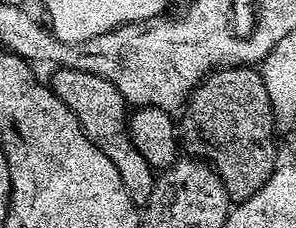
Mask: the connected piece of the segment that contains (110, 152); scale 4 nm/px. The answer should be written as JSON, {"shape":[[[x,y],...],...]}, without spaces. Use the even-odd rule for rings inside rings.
{"shape":[[[64,66],[55,69],[53,73],[52,88],[56,96],[60,96],[60,100],[68,104],[76,120],[80,120],[92,144],[96,144],[96,148],[100,148],[100,152],[104,152],[104,156],[108,156],[108,160],[116,164],[128,196],[132,196],[135,204],[146,203],[152,196],[156,170],[148,164],[148,160],[144,160],[144,156],[140,156],[136,144],[130,138],[128,103],[124,95],[118,91],[116,84],[109,82],[104,76],[82,72],[80,68]]]}

